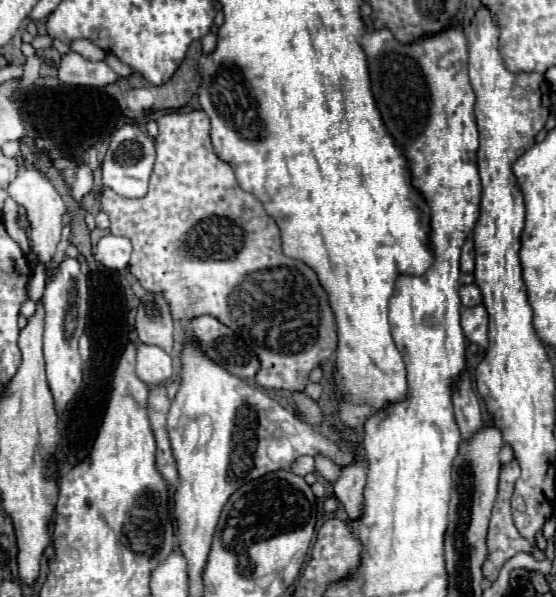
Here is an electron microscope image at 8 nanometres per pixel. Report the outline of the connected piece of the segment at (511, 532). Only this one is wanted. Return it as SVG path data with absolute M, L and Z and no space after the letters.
M512 459L508 465L502 467L500 485L498 485L500 491L492 509L492 519L488 529L488 547L492 549L492 581L496 581L500 567L510 557L514 557L520 551L526 553L532 551L532 545L516 531L510 513L510 497L518 477L520 477L520 467L518 461Z

